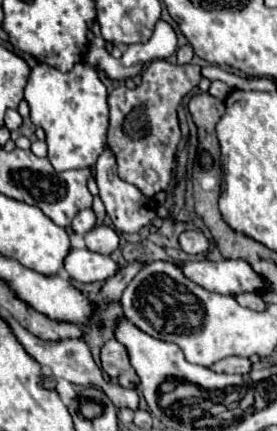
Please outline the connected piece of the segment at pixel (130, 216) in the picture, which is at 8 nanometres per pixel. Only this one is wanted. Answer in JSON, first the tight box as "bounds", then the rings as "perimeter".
{"bounds":[95,147,155,233],"perimeter":[[[109,147],[103,149],[103,153],[99,155],[97,163],[95,163],[95,179],[97,179],[97,187],[99,187],[99,197],[107,209],[107,215],[111,217],[115,229],[125,231],[125,233],[137,233],[141,227],[149,225],[155,217],[155,201],[145,197],[135,185],[125,183],[123,179],[119,179],[117,175],[117,163],[113,157],[113,151]]]}

